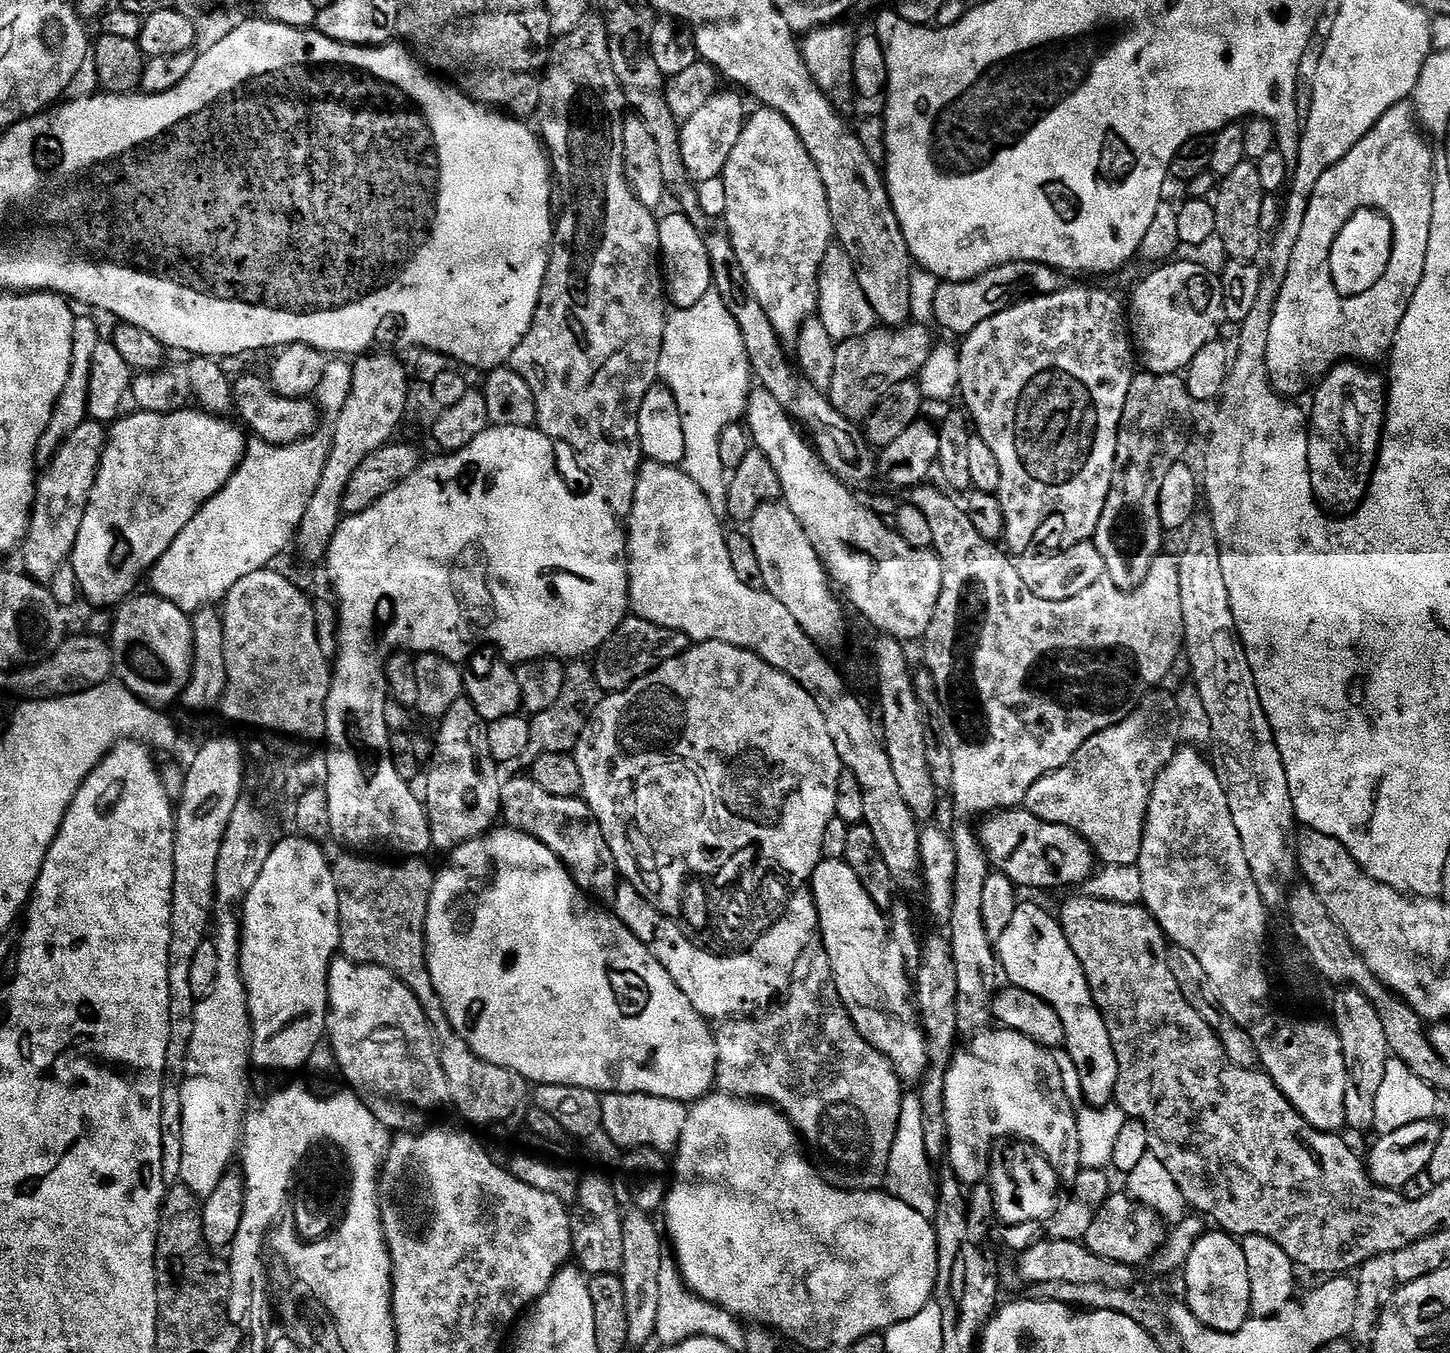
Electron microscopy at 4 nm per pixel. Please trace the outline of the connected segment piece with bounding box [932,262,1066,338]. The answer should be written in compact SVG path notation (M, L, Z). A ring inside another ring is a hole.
M999 264L997 268L969 280L950 280L941 283L940 289L932 296L932 316L946 331L953 332L957 338L963 338L974 330L974 326L986 322L986 318L994 318L994 314L1009 308L1021 295L1019 292L1031 286L1032 280L1040 287L1037 289L1041 293L1059 292L1066 284L1065 273L1045 264Z

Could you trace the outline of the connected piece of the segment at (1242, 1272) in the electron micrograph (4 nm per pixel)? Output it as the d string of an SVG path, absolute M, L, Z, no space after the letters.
M1208 1230L1184 1263L1184 1292L1189 1310L1207 1328L1219 1332L1236 1332L1252 1316L1250 1306L1250 1269L1246 1267L1244 1245L1237 1237L1223 1230Z

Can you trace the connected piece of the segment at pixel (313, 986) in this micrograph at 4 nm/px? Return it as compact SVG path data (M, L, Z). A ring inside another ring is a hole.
M291 834L285 840L276 840L272 845L270 854L266 858L266 866L262 866L262 874L258 874L258 878L254 882L254 886L248 892L247 898L242 901L242 909L244 908L244 920L242 916L242 927L240 928L240 981L244 983L244 992L248 995L248 1017L252 1020L252 1043L250 1047L250 1060L253 1065L256 1064L260 1068L265 1068L268 1072L296 1072L307 1065L310 1054L314 1051L314 1046L321 1043L322 1037L326 1032L326 1021L328 1019L328 968L331 966L334 957L340 952L340 911L338 910L338 890L334 886L334 874L330 867L329 857L324 857L324 852L319 843L314 840L308 840L305 836L299 834Z

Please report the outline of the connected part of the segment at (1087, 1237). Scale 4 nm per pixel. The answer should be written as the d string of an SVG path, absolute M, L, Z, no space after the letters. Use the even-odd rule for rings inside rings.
M1109 1194L1098 1214L1094 1214L1094 1222L1090 1222L1090 1230L1086 1230L1082 1243L1085 1248L1098 1254L1098 1258L1139 1266L1143 1260L1144 1263L1151 1261L1153 1254L1164 1245L1164 1220L1161 1213L1138 1203L1127 1194Z

